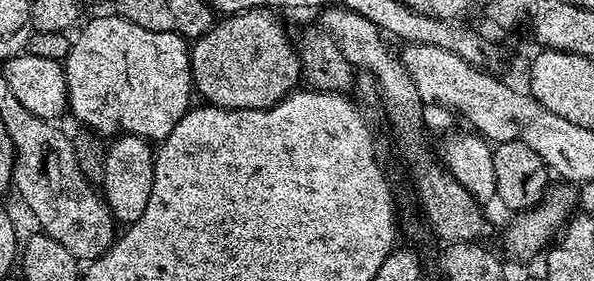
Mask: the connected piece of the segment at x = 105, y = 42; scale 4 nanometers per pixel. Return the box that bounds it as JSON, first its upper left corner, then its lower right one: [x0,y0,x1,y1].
[64,16,192,140]

